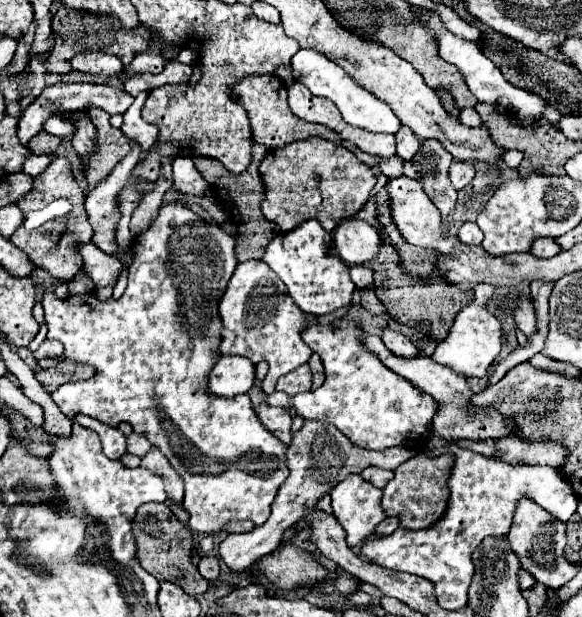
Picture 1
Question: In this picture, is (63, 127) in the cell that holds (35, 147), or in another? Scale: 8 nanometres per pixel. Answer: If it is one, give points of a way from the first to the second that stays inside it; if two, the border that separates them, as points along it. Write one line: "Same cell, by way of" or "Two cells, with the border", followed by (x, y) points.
Two cells, with the border (43, 130), (48, 131), (48, 133), (51, 133), (52, 135), (57, 135), (63, 138)

